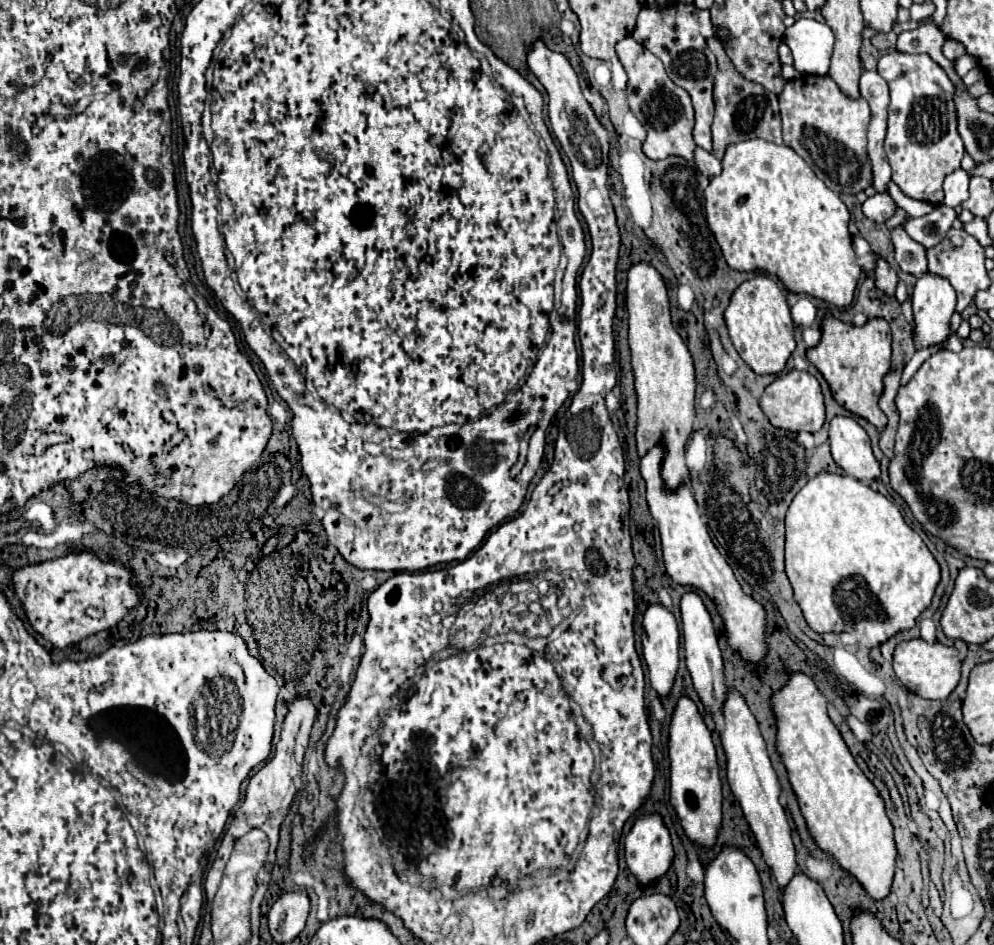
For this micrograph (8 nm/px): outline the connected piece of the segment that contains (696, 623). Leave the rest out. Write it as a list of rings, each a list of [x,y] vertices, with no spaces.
[[[687,592],[681,598],[681,622],[683,622],[683,646],[685,646],[685,662],[693,678],[693,686],[701,698],[701,702],[707,706],[709,712],[721,710],[721,704],[725,700],[725,676],[723,676],[723,660],[721,650],[717,644],[717,632],[711,620],[711,614],[707,606],[703,604],[701,596],[697,592]]]

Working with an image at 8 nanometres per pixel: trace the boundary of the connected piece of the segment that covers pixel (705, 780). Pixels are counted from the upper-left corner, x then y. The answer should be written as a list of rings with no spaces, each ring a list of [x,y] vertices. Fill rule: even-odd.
[[[681,696],[675,704],[669,724],[669,758],[671,758],[671,804],[679,816],[685,836],[701,848],[713,848],[721,828],[721,782],[711,732],[707,730],[697,704]]]

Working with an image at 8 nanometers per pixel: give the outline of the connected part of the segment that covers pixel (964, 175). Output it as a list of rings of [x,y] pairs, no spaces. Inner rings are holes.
[[[957,168],[955,172],[951,172],[943,182],[943,192],[945,192],[943,204],[955,208],[963,200],[967,200],[967,196],[969,196],[969,180],[971,180],[971,176],[963,168]]]

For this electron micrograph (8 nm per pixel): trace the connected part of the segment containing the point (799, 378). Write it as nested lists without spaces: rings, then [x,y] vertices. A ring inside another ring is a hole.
[[[791,370],[785,376],[777,378],[773,384],[769,384],[761,396],[761,408],[769,422],[775,428],[783,428],[789,432],[817,432],[821,430],[825,422],[825,404],[823,404],[823,392],[815,376],[809,372]]]

